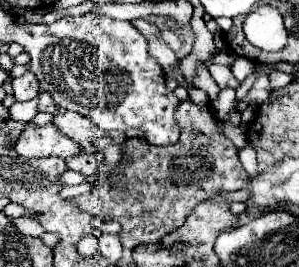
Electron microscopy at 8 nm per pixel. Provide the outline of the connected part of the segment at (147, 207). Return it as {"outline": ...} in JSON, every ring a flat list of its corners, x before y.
{"outline":[[190,100,180,102,176,110,176,122,182,128,180,140,172,146,150,146,142,138,128,138,124,144,124,156,120,164,107,175,99,168,99,176,96,178,96,188,92,192,86,192,82,196,76,196,74,200,78,206,96,218,104,221,99,230,102,233,116,234,122,240,124,248,136,248,138,244,150,244,160,242,166,234,176,230,184,224,188,214,194,210,194,206,206,198,212,198,214,194,222,190,240,190,244,186,244,168,238,160,236,146,222,136,222,132,216,126,216,118,210,114,210,110,202,110]]}

